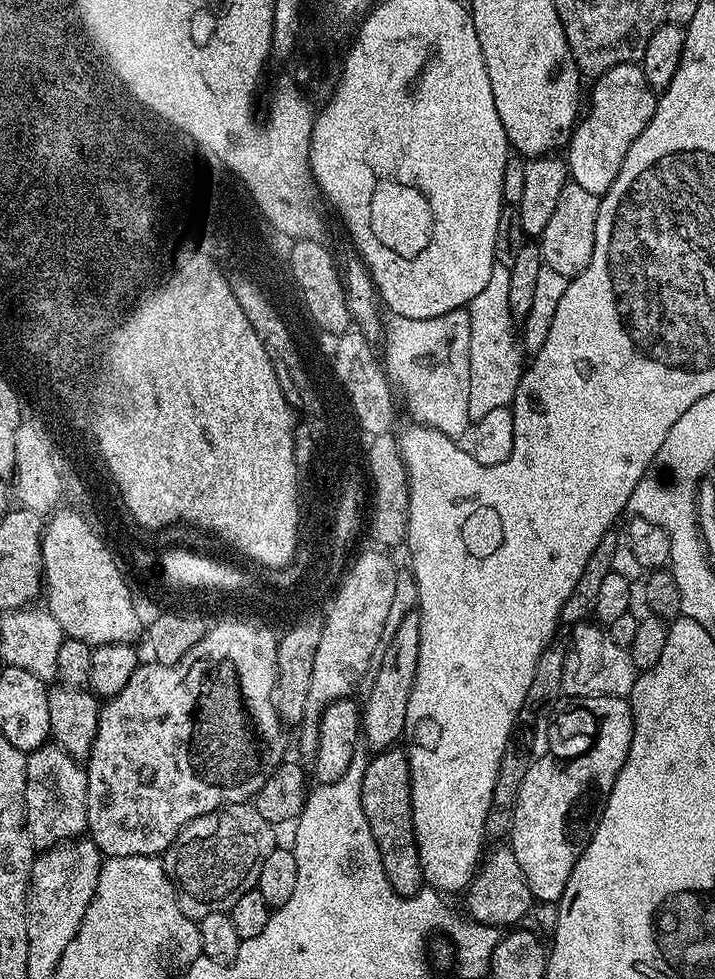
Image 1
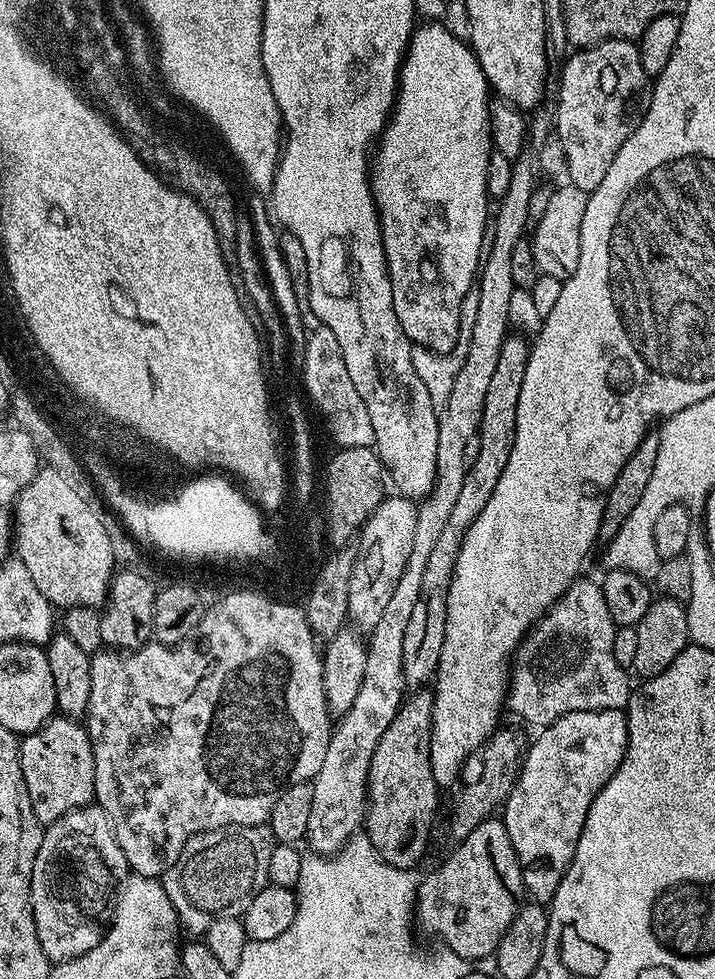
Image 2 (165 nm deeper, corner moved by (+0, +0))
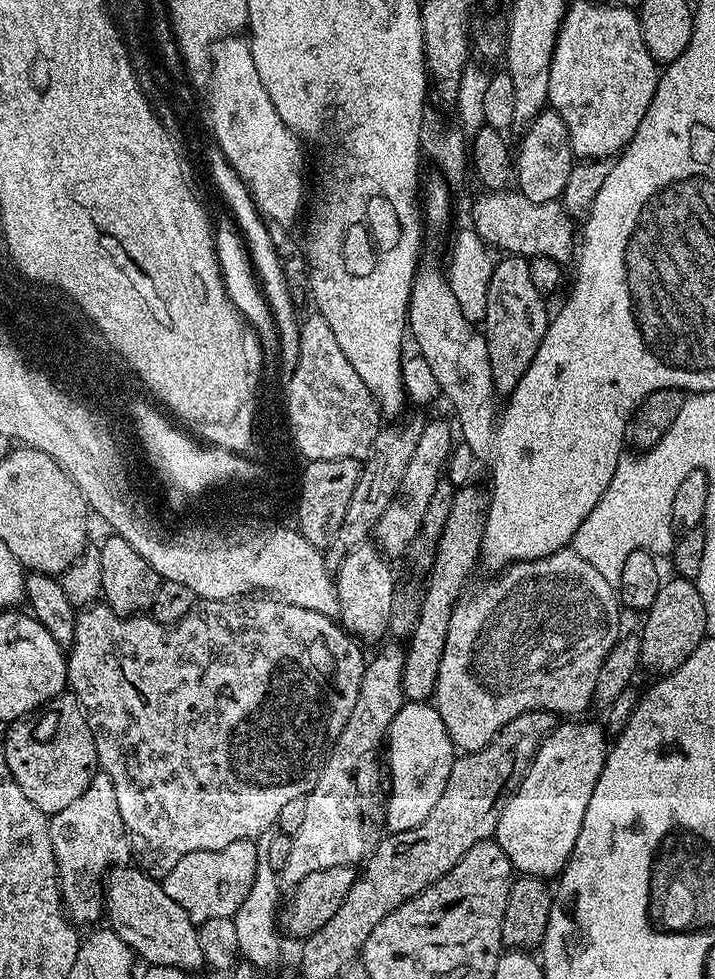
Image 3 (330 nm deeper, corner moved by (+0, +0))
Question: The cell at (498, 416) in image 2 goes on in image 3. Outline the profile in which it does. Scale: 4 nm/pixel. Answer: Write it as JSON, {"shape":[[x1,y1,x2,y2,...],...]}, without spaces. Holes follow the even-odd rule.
{"shape":[[505,255,492,265,488,293,486,294,486,314,482,319,482,331,486,350,490,358,490,374,497,393,510,394,522,382,522,374,530,370,538,346,548,329,550,311,544,297,530,278,528,260,522,256]]}

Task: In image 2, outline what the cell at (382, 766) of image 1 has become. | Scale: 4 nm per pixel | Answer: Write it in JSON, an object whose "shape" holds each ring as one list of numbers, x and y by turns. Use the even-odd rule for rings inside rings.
{"shape":[[421,686,415,689,400,705,398,714,394,714,394,722,386,726,386,734,378,738,378,750,374,750,374,758,370,760,366,834,378,850,378,854,382,854,382,858,395,868,415,869,416,863,427,854,428,839,432,836,432,823,436,820,436,807,440,804,442,788,436,783,430,762,435,697,436,693,431,687]]}

